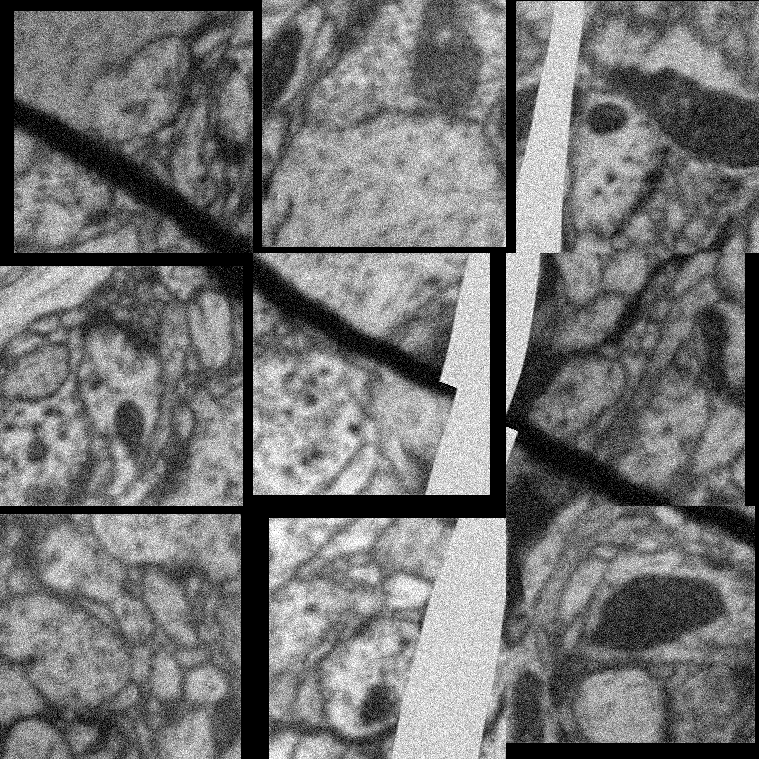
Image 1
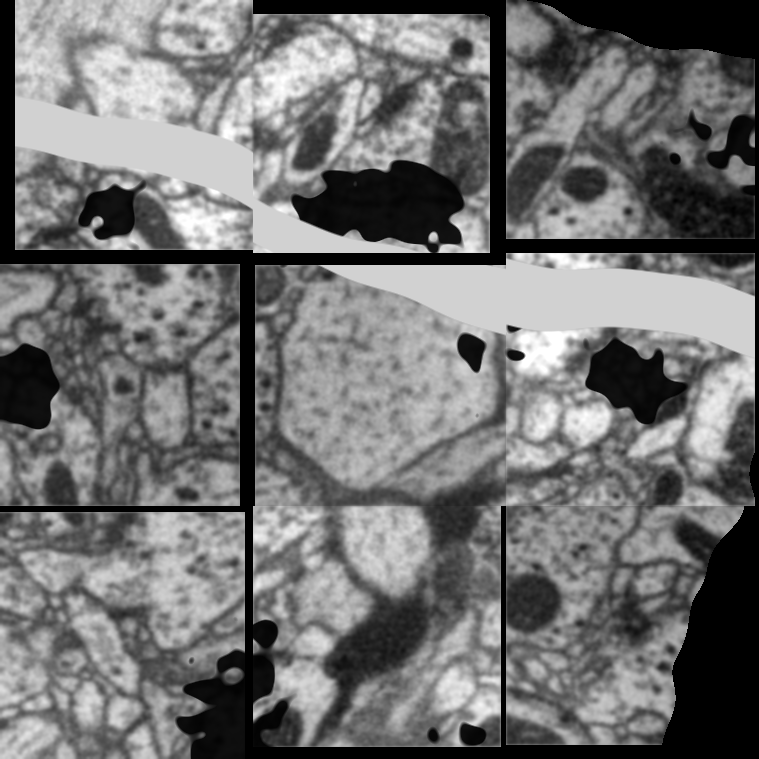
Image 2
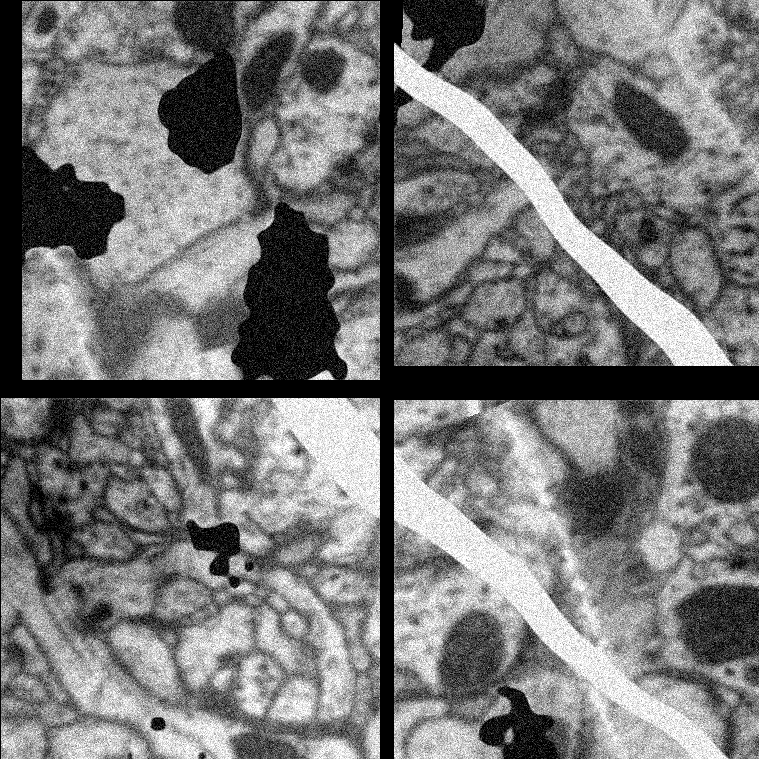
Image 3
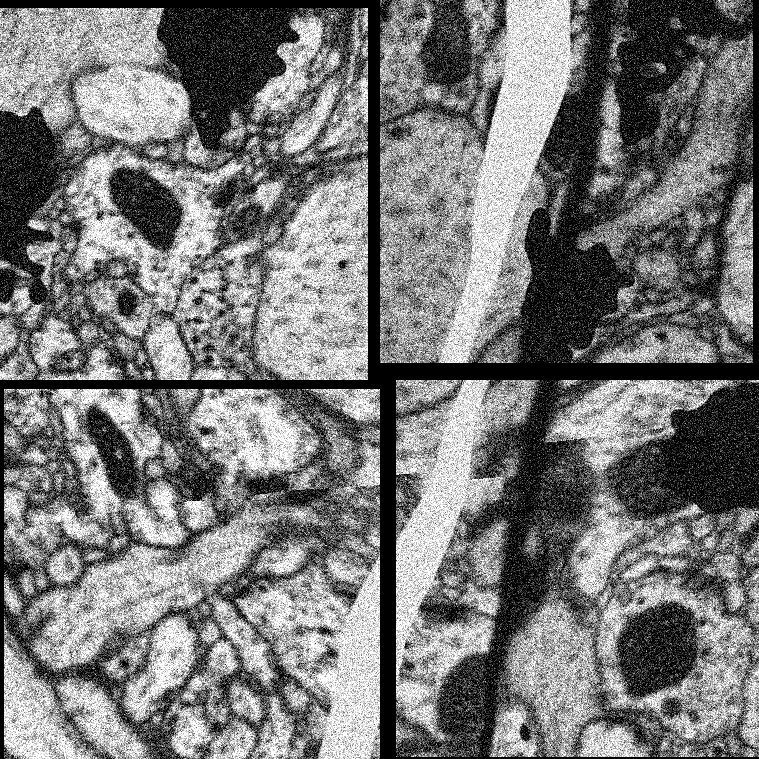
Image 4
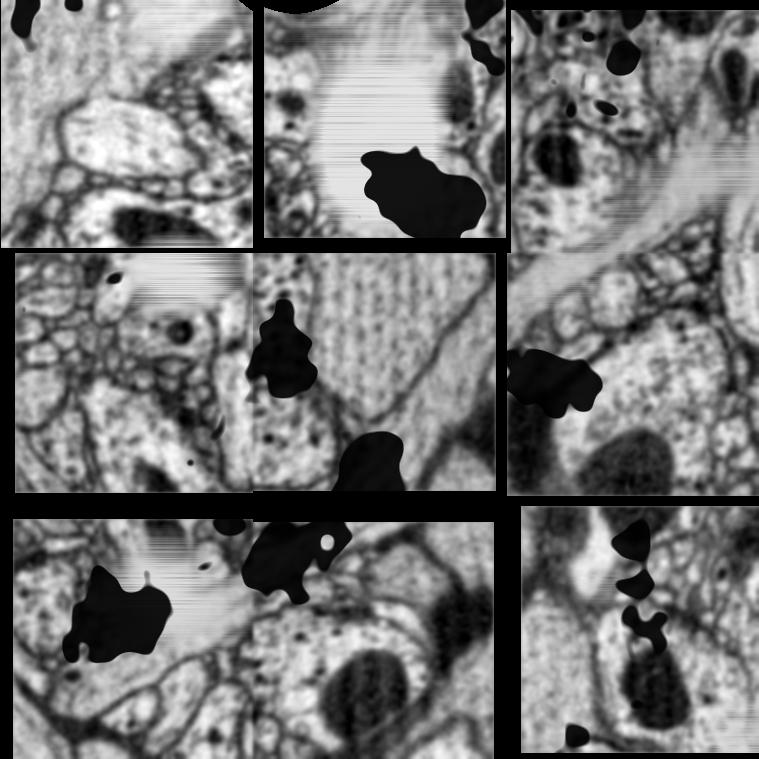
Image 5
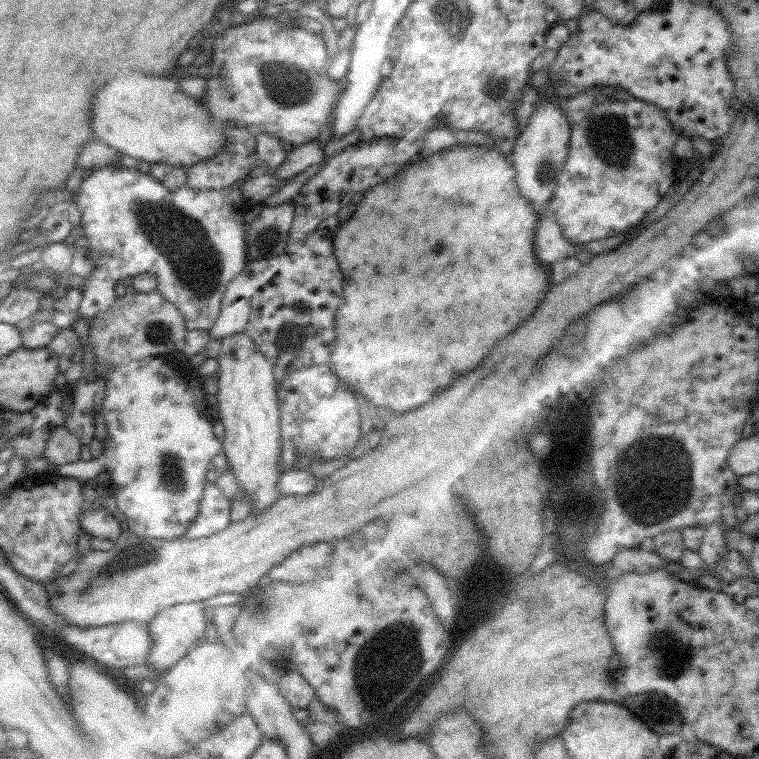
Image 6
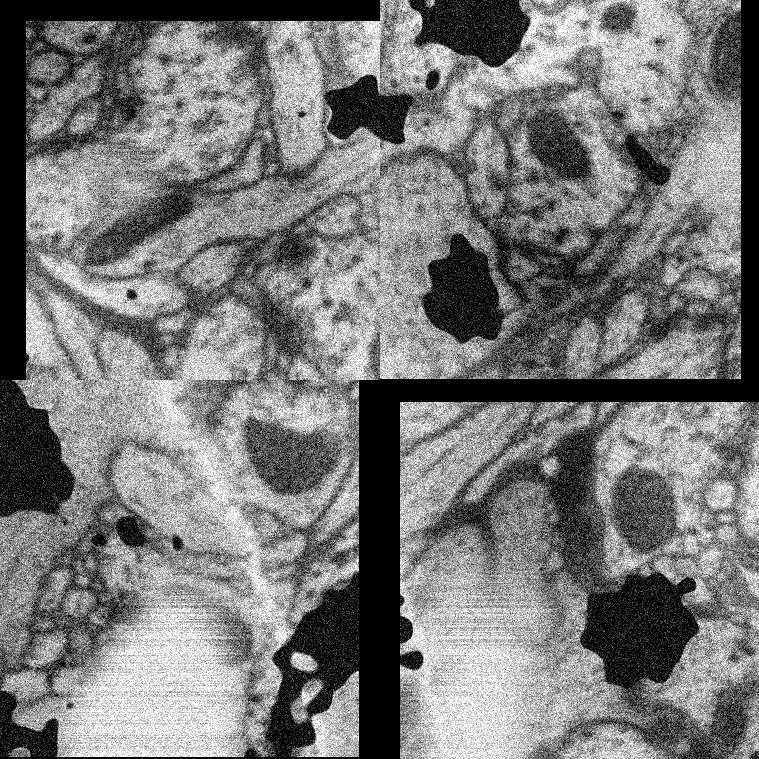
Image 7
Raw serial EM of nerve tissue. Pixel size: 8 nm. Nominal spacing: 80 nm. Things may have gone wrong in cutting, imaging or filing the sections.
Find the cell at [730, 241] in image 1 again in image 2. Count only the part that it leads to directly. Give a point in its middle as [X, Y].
[666, 434]

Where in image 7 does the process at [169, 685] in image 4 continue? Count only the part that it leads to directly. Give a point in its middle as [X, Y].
[218, 264]

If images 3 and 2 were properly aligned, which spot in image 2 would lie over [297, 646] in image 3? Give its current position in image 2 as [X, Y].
[110, 744]

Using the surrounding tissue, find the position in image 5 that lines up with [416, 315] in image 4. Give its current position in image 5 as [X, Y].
[411, 315]

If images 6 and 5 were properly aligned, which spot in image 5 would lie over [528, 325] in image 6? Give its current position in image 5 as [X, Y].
[475, 319]

